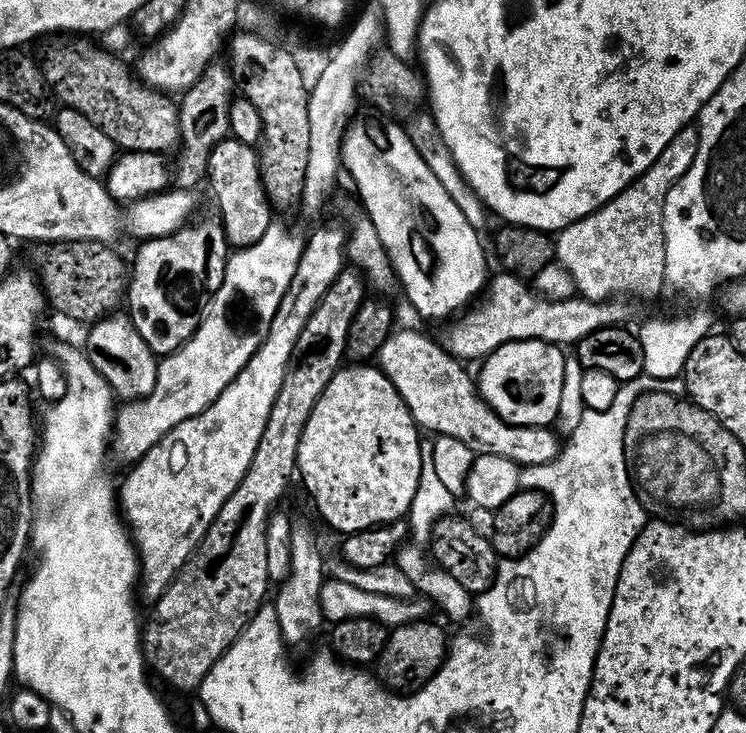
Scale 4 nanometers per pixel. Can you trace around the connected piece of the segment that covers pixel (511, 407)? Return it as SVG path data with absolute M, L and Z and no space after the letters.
M515 340L498 346L486 358L494 364L494 385L479 385L484 401L508 424L518 426L551 425L558 414L562 397L565 349L544 340Z

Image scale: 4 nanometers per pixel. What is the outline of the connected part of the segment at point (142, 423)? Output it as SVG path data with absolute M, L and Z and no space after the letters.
M224 294L222 298L209 299L204 321L196 333L179 350L157 363L152 393L140 400L119 405L114 416L114 448L120 451L122 459L127 462L141 460L170 429L206 410L206 406L210 406L214 398L218 398L218 394L230 386L242 366L246 366L246 362L250 362L258 350L256 338L238 338L224 326L222 310L216 314L216 308L222 306L224 300Z

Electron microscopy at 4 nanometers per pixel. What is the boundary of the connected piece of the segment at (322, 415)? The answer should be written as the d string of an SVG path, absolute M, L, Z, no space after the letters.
M341 367L334 378L330 378L326 390L322 390L318 402L314 402L310 418L306 418L296 455L298 480L300 476L317 514L339 534L388 524L391 520L407 517L414 501L422 470L422 456L419 453L421 437L421 429L414 422L406 402L379 367Z

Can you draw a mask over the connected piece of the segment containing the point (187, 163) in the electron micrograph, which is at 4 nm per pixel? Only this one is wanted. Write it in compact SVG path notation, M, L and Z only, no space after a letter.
M213 62L179 97L180 110L180 144L188 147L180 156L180 165L175 165L174 180L181 189L188 190L193 187L192 179L196 176L196 164L200 170L207 169L208 159L218 141L229 135L230 106L234 88L234 76L227 63Z

